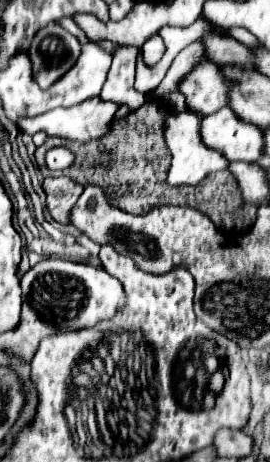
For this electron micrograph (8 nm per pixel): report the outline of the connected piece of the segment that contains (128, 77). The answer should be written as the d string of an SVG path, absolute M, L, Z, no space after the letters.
M120 47L112 59L112 67L108 71L108 79L102 87L100 97L104 101L114 101L118 105L128 105L132 111L152 101L152 95L142 95L134 89L134 73L136 73L136 47Z

